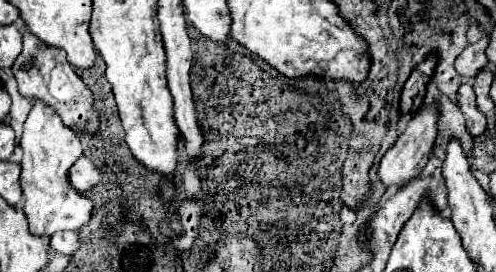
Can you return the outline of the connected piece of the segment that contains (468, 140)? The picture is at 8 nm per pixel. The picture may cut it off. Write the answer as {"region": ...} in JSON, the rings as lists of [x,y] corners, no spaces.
{"region":[[[445,95],[437,97],[437,105],[439,105],[439,133],[437,133],[437,141],[433,147],[433,153],[443,161],[445,159],[445,151],[451,139],[457,139],[463,149],[465,155],[471,159],[471,151],[473,151],[473,137],[469,135],[467,127],[465,127],[465,117],[459,111],[457,105],[453,105]]]}

